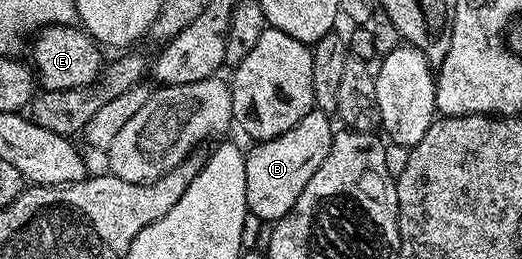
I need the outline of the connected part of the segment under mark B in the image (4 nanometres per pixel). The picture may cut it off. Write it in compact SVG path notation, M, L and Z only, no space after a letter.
M309 110L288 132L267 142L258 142L246 154L246 208L251 215L263 218L267 224L273 224L284 217L300 200L300 192L308 185L308 180L316 176L316 168L324 164L324 156L332 148L336 133L330 127L331 115L323 110Z

